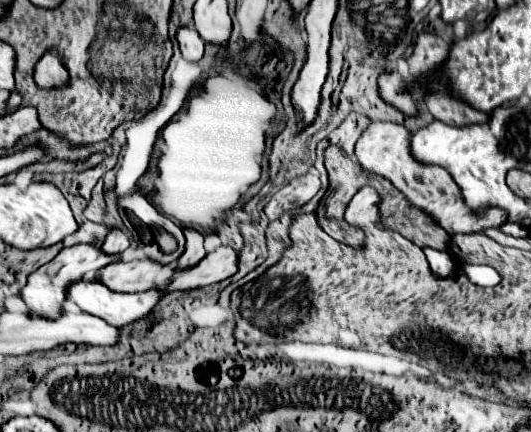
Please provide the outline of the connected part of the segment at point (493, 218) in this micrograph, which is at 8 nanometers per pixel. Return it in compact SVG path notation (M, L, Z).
M373 121L357 141L357 147L355 147L357 159L371 173L387 177L415 207L429 213L429 217L433 221L437 221L437 225L441 225L449 235L479 233L479 231L485 231L491 227L499 229L507 221L507 213L497 207L471 211L461 197L461 189L457 189L457 183L453 181L453 177L449 177L447 169L443 169L439 165L419 163L413 157L413 153L409 149L409 137L411 137L411 133L399 123Z

